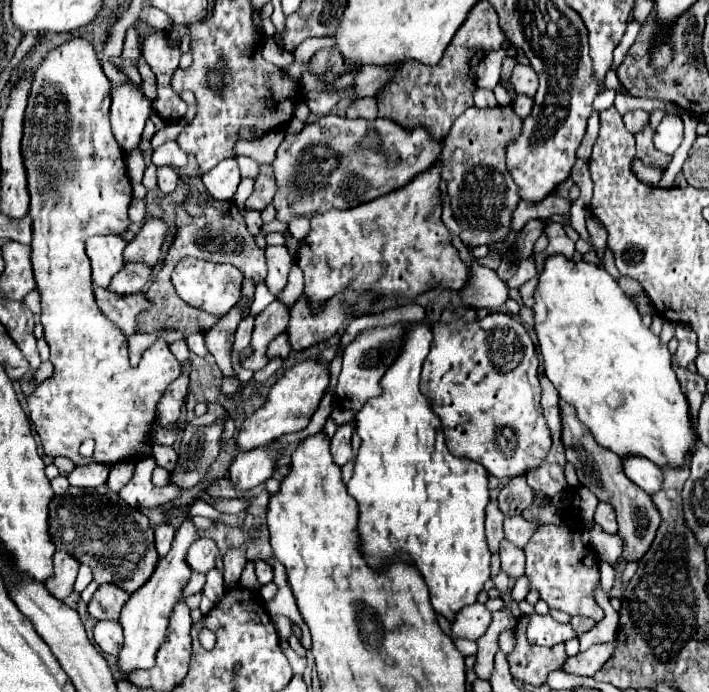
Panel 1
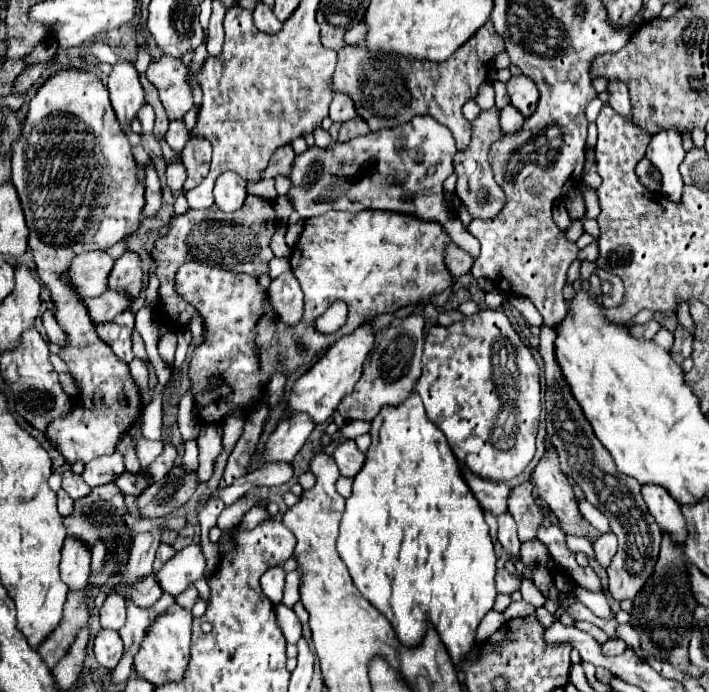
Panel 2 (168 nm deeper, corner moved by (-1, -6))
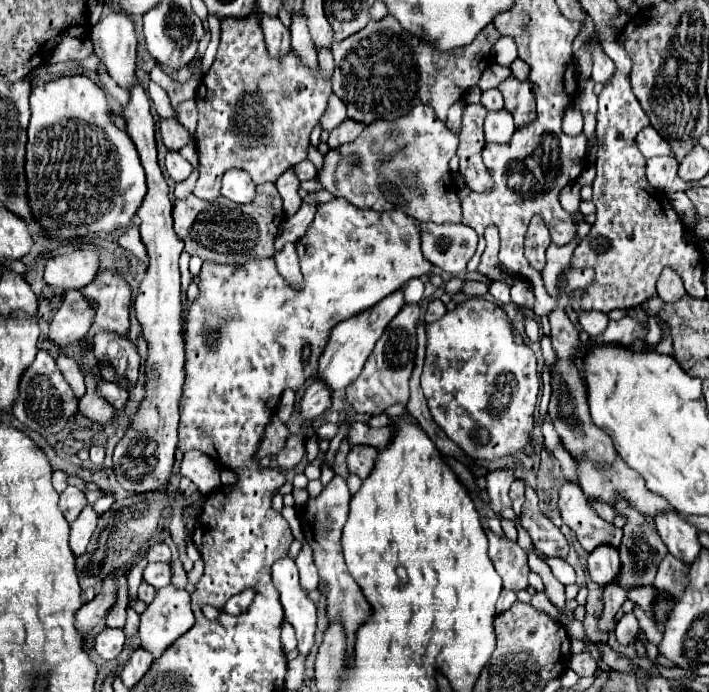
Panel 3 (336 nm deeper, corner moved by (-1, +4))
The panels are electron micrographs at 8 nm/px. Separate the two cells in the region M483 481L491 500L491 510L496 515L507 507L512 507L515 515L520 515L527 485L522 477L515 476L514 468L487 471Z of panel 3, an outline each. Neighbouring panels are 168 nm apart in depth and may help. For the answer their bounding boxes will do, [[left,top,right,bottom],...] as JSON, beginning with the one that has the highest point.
[[483,468,516,515],[509,477,527,516]]

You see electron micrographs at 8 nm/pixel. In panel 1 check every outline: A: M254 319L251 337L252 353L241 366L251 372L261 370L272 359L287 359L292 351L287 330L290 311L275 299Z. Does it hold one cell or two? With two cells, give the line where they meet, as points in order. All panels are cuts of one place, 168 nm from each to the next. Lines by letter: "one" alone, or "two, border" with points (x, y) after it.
A: two, border (285, 330), (281, 331), (266, 346), (265, 355), (268, 360)

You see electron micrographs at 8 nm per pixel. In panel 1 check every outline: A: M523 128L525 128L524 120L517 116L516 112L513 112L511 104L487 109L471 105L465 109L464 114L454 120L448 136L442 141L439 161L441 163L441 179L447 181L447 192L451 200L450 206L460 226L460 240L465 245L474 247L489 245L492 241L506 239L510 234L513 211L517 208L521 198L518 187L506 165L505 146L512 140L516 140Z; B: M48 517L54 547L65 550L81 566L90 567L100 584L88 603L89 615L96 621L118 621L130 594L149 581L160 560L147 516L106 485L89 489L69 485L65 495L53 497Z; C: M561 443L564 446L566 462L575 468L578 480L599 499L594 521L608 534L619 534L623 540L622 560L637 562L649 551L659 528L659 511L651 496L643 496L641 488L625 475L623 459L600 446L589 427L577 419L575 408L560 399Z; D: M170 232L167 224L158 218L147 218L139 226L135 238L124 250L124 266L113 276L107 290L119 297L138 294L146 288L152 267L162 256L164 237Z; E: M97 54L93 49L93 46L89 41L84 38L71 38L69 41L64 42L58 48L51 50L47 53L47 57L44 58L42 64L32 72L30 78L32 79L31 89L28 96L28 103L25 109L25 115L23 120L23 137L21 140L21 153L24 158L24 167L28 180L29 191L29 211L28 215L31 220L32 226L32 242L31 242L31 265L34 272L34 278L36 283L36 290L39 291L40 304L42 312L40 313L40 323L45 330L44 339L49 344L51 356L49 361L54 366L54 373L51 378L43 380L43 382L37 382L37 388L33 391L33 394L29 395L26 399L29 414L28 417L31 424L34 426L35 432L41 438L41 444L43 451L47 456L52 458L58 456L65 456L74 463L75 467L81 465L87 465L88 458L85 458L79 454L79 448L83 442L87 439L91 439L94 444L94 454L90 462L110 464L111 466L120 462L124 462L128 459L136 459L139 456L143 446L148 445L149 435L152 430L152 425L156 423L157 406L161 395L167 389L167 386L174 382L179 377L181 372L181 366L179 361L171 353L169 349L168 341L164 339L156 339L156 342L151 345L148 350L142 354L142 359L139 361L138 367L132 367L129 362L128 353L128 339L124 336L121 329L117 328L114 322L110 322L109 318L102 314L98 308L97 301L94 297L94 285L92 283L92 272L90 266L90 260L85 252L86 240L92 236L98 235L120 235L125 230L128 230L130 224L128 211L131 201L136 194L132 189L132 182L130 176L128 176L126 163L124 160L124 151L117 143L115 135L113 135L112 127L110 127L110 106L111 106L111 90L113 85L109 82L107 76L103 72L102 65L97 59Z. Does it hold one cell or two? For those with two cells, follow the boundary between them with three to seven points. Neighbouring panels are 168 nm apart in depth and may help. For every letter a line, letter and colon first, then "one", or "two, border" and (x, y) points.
A: one
B: two, border (100, 585), (112, 583), (129, 595)
C: two, border (599, 502), (605, 501), (615, 512), (618, 532)
D: two, border (124, 265), (130, 262), (139, 262), (151, 267)
E: one

